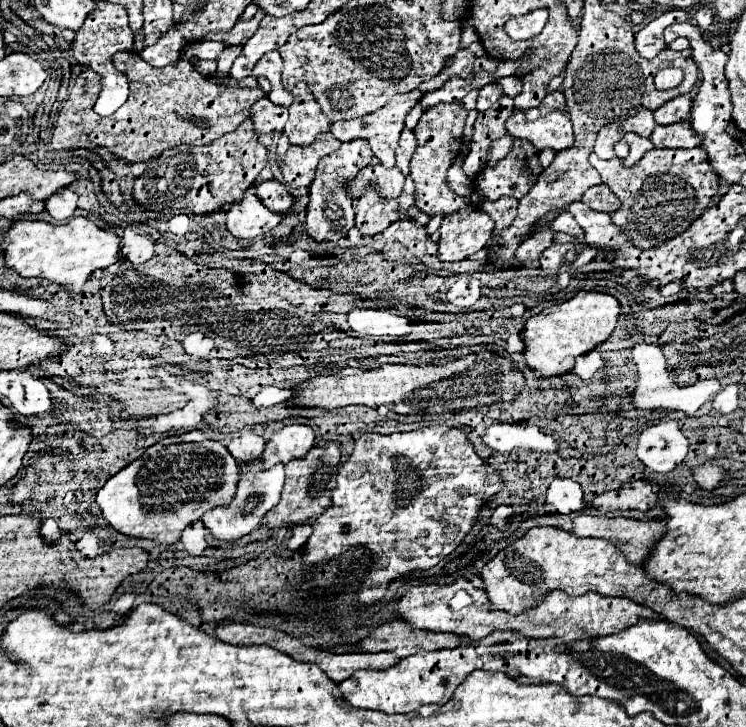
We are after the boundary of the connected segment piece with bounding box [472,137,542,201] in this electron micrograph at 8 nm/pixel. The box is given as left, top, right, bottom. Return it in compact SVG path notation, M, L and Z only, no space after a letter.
M514 137L512 151L496 165L486 165L484 171L476 175L472 181L474 191L488 201L496 201L500 197L522 199L542 171L538 153L540 151L534 145L528 145L528 141Z

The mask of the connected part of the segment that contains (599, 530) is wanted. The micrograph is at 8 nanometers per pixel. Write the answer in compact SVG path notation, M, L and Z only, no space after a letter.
M580 513L574 519L572 533L576 537L600 537L612 541L626 557L640 565L652 545L664 535L664 525L656 519L640 521L626 517L598 517Z

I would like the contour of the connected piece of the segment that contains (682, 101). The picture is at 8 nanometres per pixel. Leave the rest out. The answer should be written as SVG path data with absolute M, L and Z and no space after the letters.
M690 93L678 95L678 97L674 97L672 101L664 103L660 109L656 109L656 111L654 111L654 119L656 119L658 125L678 123L678 121L688 119L690 107L692 107L692 97L690 97Z

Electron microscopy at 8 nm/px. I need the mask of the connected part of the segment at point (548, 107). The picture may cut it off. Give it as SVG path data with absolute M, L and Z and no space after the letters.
M552 91L552 93L548 93L548 95L542 99L542 103L540 103L540 113L546 115L546 113L550 113L550 111L554 111L554 109L564 111L564 107L566 107L566 101L564 101L562 91Z

